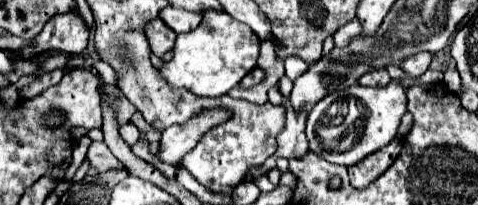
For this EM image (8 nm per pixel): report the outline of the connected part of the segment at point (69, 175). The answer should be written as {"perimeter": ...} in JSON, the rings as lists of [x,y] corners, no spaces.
{"perimeter":[[[83,136],[76,141],[72,152],[72,163],[66,170],[66,182],[72,181],[75,172],[85,160],[88,147],[91,144],[91,142],[92,140],[87,136]]]}

